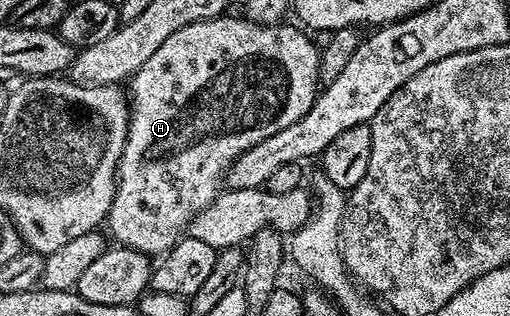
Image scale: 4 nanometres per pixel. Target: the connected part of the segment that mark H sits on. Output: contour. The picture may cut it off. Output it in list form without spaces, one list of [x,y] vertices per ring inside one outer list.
[[[231,16],[210,17],[208,21],[189,23],[185,27],[181,27],[181,31],[173,31],[173,35],[169,35],[169,39],[165,39],[165,43],[161,43],[161,47],[157,47],[157,51],[153,51],[153,55],[149,55],[147,62],[135,72],[134,77],[130,78],[129,108],[131,110],[131,122],[127,132],[125,151],[119,160],[119,171],[115,182],[115,198],[111,204],[111,210],[107,212],[105,222],[105,229],[110,240],[118,243],[124,249],[136,249],[152,259],[169,252],[184,236],[192,219],[197,214],[204,213],[220,195],[219,176],[222,173],[224,176],[235,164],[235,160],[247,153],[254,145],[277,135],[279,131],[285,131],[285,127],[297,123],[297,119],[301,119],[309,111],[309,107],[315,102],[316,96],[320,92],[320,50],[317,45],[315,49],[314,43],[306,37],[308,34],[302,28],[299,28],[300,30],[294,29],[293,26],[287,25],[288,23],[258,25],[256,21],[252,21],[246,16]]]

